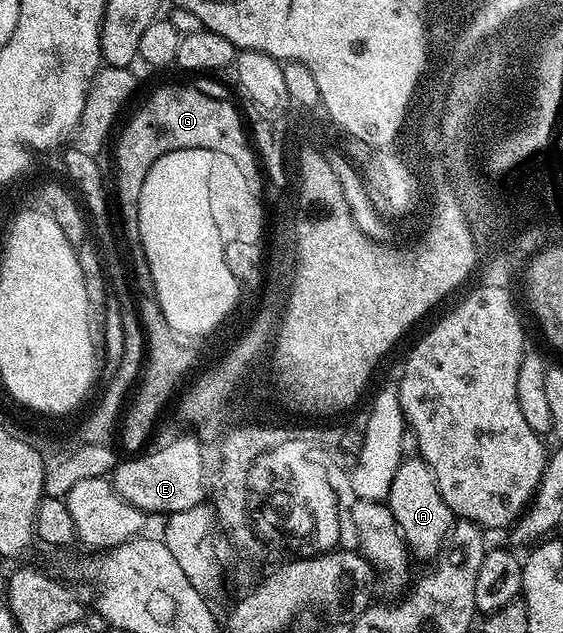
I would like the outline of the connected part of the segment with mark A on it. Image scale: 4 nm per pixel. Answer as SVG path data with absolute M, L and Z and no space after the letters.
M418 456L404 457L402 464L397 468L397 476L393 476L393 484L387 493L385 505L391 509L391 515L399 525L399 533L403 535L408 551L414 557L416 554L419 558L427 558L426 560L433 560L439 555L439 549L447 539L448 532L457 521L449 504L441 500L437 480L429 464L425 464L425 460Z

